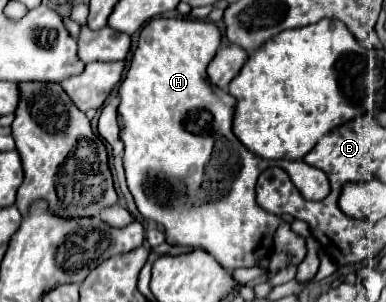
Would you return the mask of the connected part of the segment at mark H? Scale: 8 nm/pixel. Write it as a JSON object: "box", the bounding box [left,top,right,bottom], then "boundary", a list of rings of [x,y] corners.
{"box":[118,19,330,269],"boundary":[[[152,19],[142,27],[138,47],[132,55],[130,67],[120,83],[118,123],[124,141],[124,171],[128,189],[136,201],[138,211],[166,229],[166,243],[172,247],[204,249],[216,257],[226,269],[256,267],[273,251],[273,235],[282,225],[278,215],[264,211],[256,203],[258,175],[276,165],[290,175],[290,181],[300,187],[308,201],[324,199],[330,193],[326,173],[306,165],[304,161],[266,161],[254,157],[232,131],[236,99],[208,81],[206,69],[220,49],[222,33],[215,23],[186,21],[186,19]]]}

